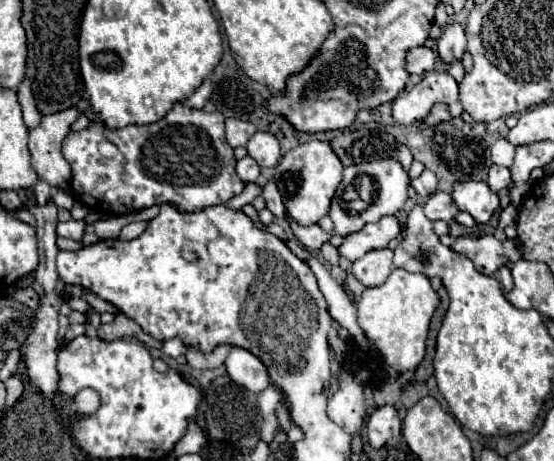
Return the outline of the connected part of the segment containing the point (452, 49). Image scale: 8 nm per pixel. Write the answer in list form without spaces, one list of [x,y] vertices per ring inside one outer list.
[[[448,24],[442,36],[436,40],[436,52],[444,66],[450,66],[456,60],[462,60],[466,52],[466,34],[460,24]]]

